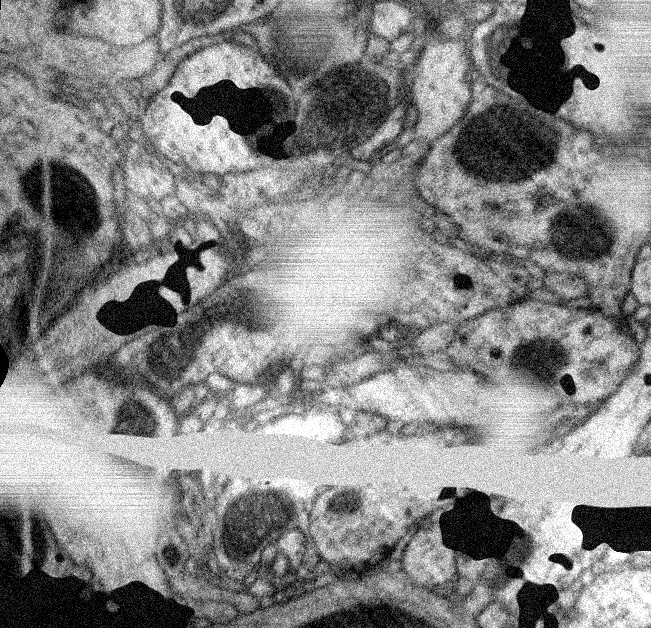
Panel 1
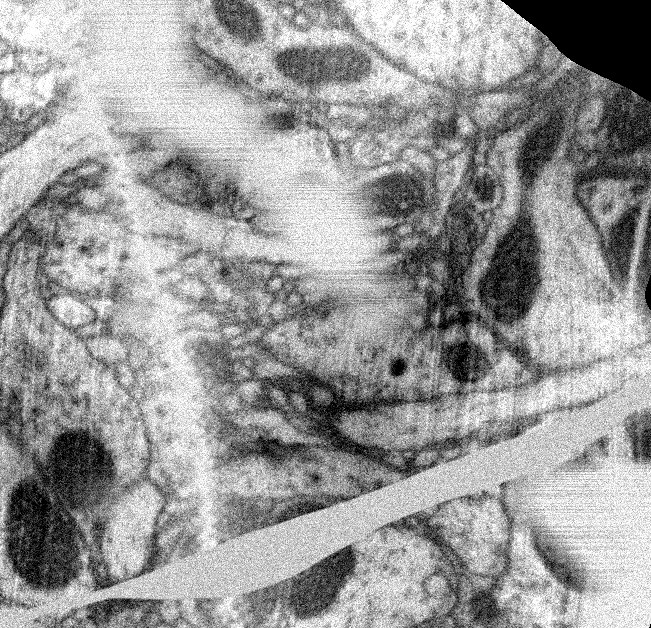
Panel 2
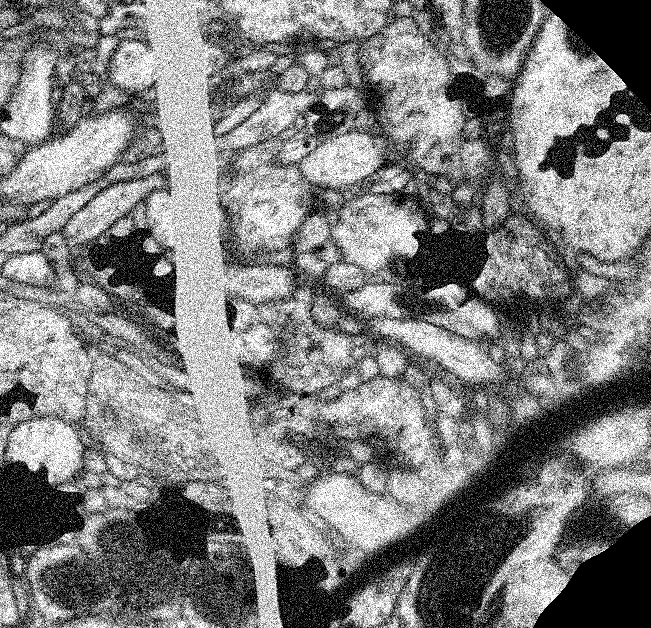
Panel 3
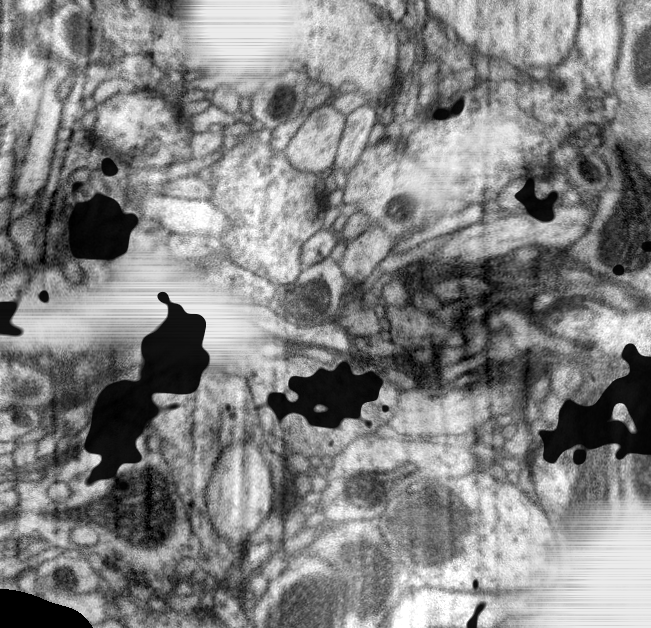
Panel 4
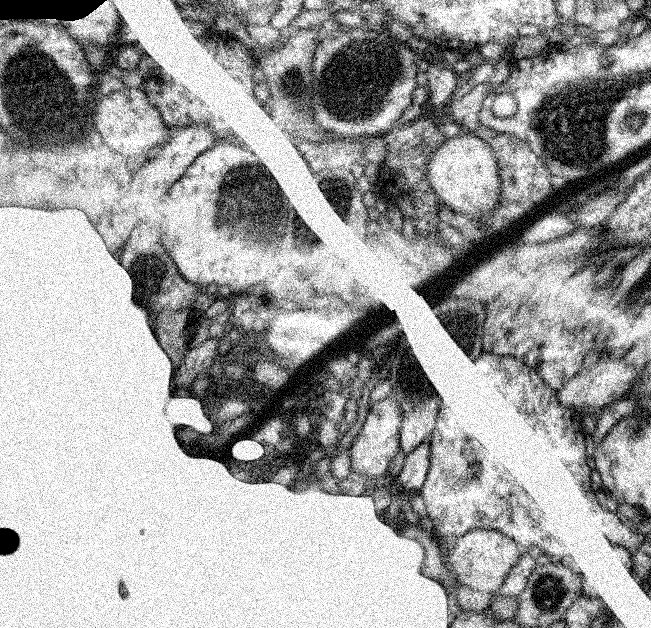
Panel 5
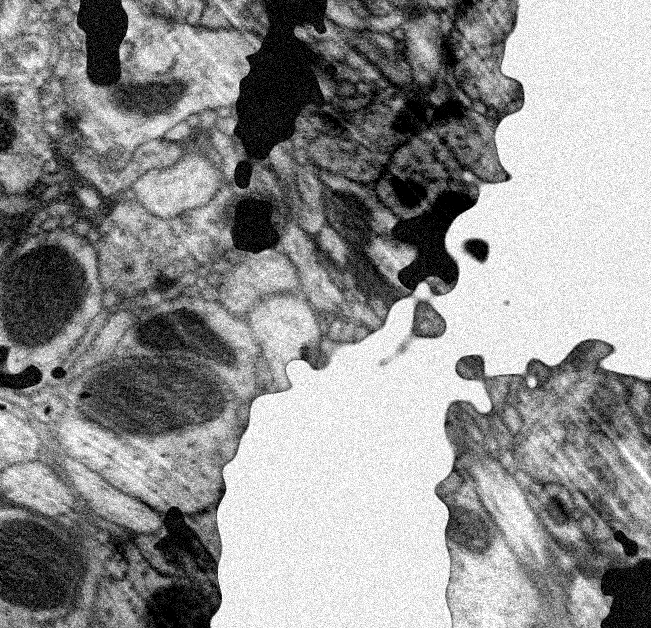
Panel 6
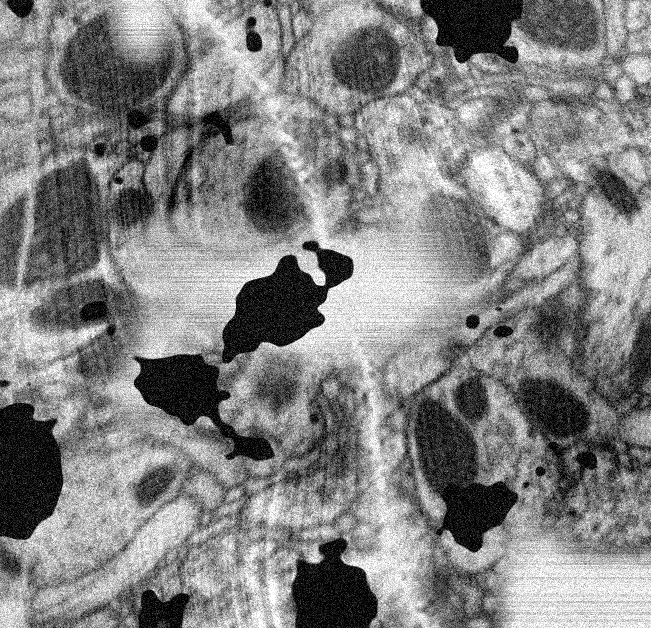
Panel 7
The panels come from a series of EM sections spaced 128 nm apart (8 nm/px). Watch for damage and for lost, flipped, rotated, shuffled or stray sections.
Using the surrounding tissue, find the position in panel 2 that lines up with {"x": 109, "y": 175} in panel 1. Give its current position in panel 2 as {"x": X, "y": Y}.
{"x": 524, "y": 550}

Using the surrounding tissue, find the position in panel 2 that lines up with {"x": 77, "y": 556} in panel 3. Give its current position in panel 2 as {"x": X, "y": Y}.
{"x": 187, "y": 626}

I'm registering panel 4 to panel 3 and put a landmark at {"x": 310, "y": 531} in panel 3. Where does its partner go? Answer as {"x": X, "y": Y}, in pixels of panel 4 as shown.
{"x": 450, "y": 449}

